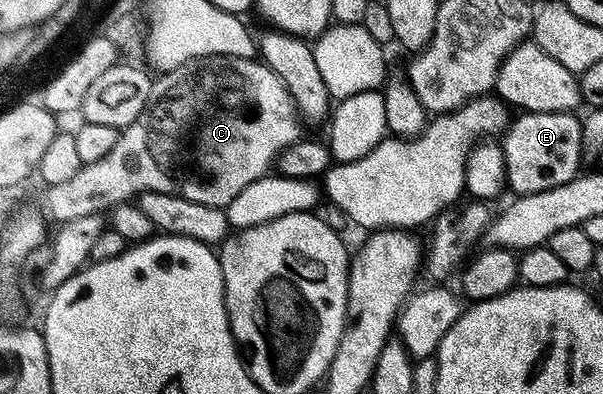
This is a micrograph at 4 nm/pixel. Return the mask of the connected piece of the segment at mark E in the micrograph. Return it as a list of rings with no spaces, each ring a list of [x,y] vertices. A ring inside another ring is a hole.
[[[527,111],[519,114],[520,118],[513,120],[502,133],[502,148],[504,162],[506,163],[506,182],[513,194],[541,193],[573,181],[581,172],[580,156],[586,153],[584,148],[584,127],[581,118],[575,112],[571,113],[530,113]]]

